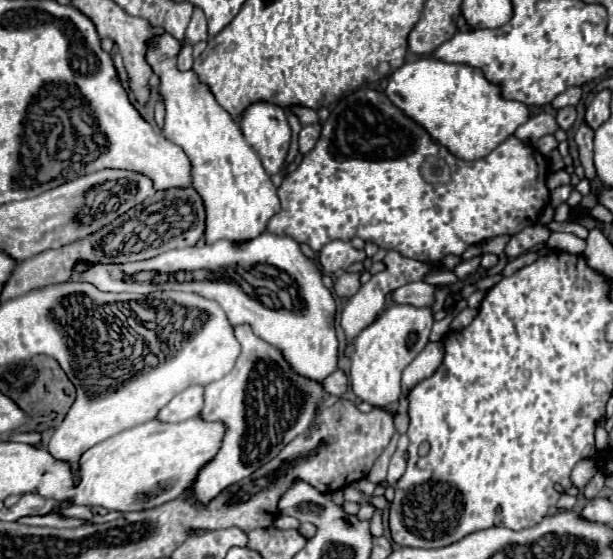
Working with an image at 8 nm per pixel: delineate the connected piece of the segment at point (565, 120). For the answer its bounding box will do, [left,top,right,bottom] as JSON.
[555,106,577,130]

